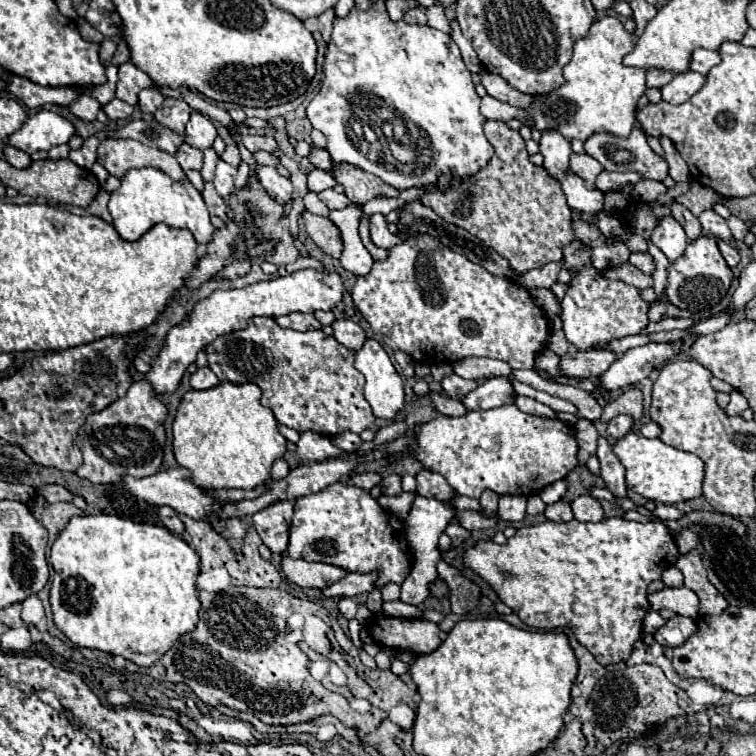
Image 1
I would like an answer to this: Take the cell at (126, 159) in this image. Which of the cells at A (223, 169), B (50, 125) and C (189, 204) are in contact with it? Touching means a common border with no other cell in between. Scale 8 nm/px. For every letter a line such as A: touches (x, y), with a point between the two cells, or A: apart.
A: apart
B: apart
C: touches (156, 168)

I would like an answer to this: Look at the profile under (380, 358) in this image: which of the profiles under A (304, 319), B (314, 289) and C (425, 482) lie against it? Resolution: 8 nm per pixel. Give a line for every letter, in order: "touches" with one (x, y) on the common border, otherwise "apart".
A: apart
B: apart
C: apart

